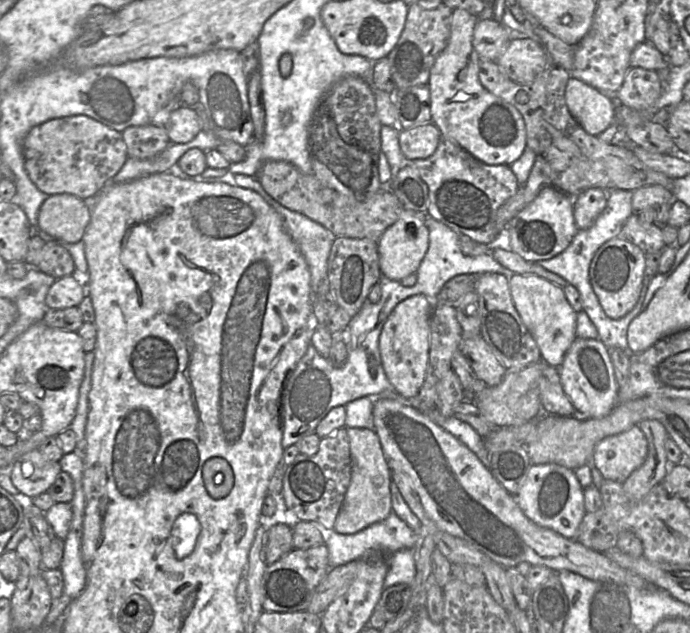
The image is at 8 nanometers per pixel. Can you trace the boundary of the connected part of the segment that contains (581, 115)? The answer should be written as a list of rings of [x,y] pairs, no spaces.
[[[570,77],[565,89],[565,101],[577,123],[590,135],[598,136],[615,123],[613,96]]]

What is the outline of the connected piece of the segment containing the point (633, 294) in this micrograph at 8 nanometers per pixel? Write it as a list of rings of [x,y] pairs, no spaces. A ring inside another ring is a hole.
[[[621,237],[607,241],[595,253],[589,267],[589,279],[609,318],[624,317],[637,303],[645,276],[645,255],[641,248]]]

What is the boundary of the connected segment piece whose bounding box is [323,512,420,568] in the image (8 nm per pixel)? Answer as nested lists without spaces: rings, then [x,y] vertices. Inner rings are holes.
[[[394,512],[380,521],[376,522],[354,534],[339,534],[336,531],[327,532],[325,544],[328,548],[329,563],[331,568],[344,565],[353,560],[359,560],[370,552],[382,551],[394,554],[402,549],[414,549],[419,533],[408,526]]]

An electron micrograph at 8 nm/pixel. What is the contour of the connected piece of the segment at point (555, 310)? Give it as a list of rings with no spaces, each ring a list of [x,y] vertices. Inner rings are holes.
[[[510,274],[508,281],[514,306],[535,340],[542,360],[558,369],[576,338],[576,312],[567,301],[563,288],[537,275]]]

